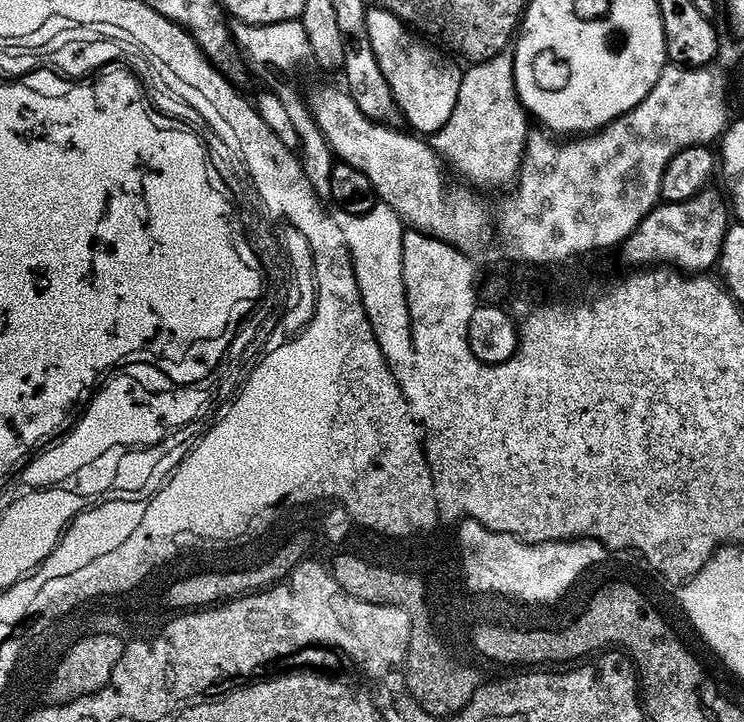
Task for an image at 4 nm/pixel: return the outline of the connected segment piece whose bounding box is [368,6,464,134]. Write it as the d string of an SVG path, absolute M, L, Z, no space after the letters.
M369 7L368 28L378 64L385 74L403 119L412 123L411 131L416 134L440 132L450 120L455 103L458 102L459 87L464 78L462 68L455 64L455 59L449 58L439 47L425 42L415 31L410 30L409 25L385 8Z

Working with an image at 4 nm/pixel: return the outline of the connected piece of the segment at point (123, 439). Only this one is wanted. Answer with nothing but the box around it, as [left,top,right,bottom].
[74,364,196,458]

